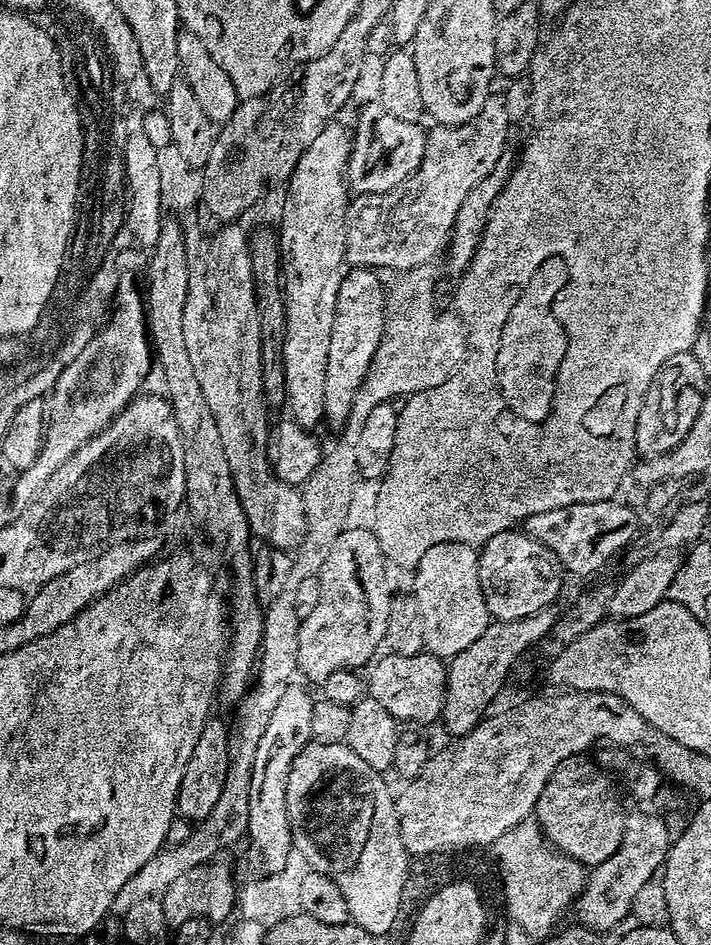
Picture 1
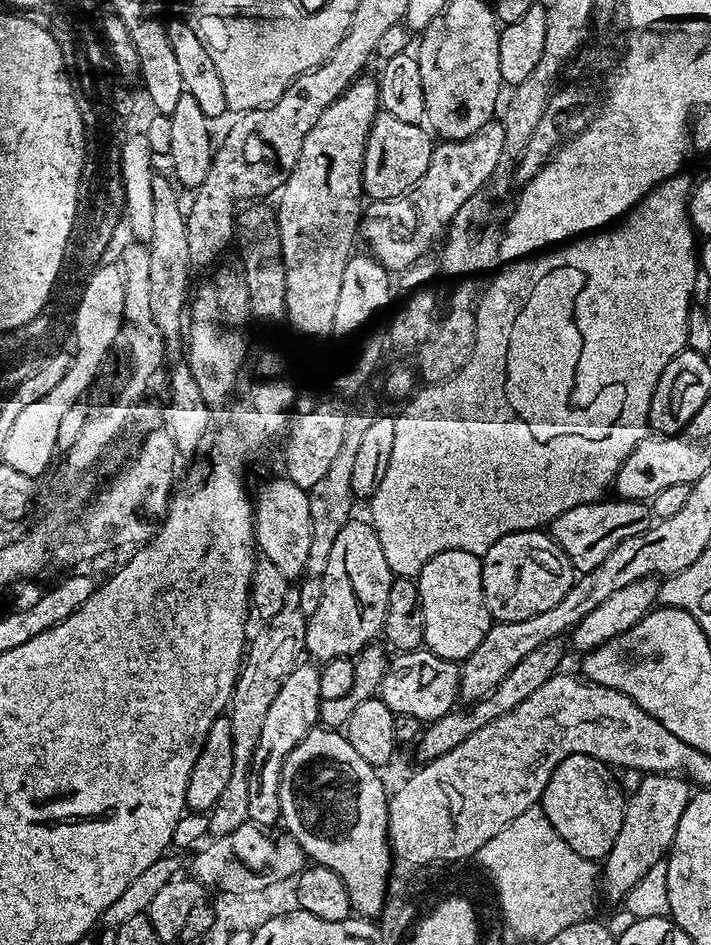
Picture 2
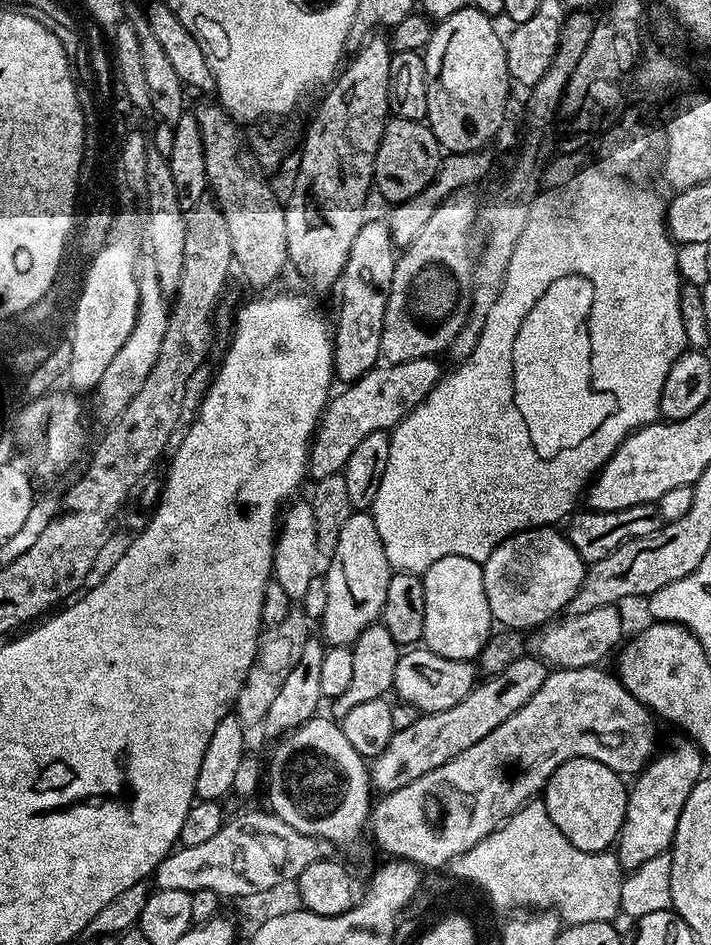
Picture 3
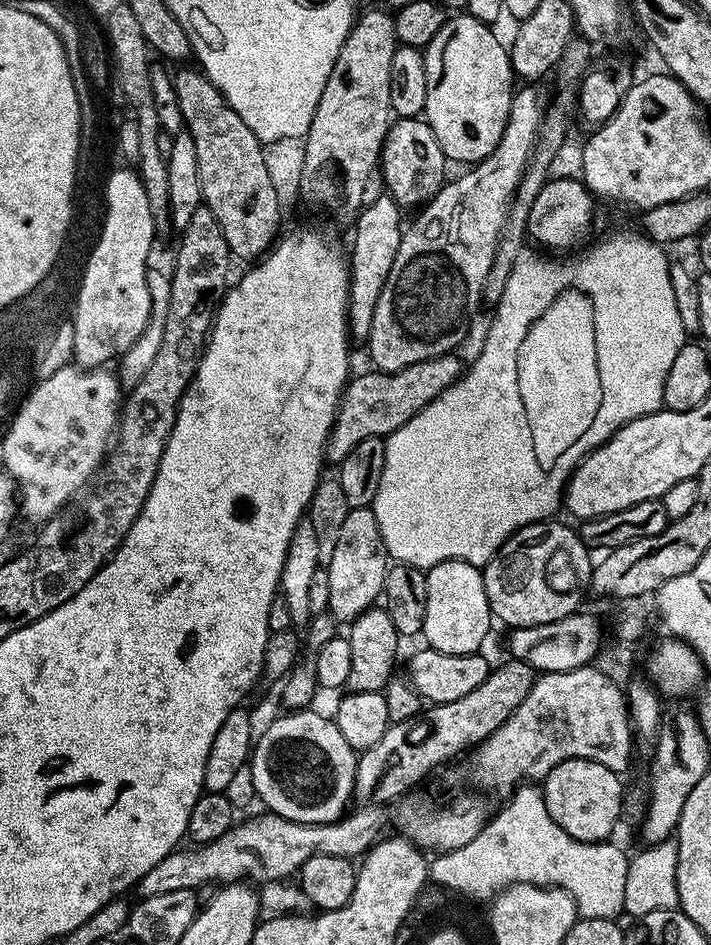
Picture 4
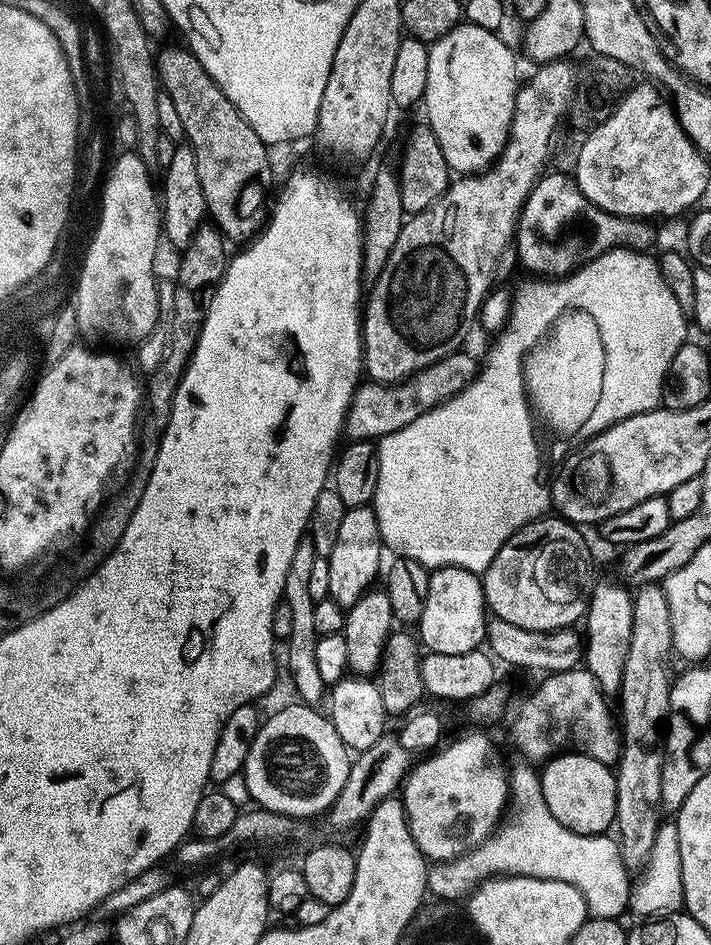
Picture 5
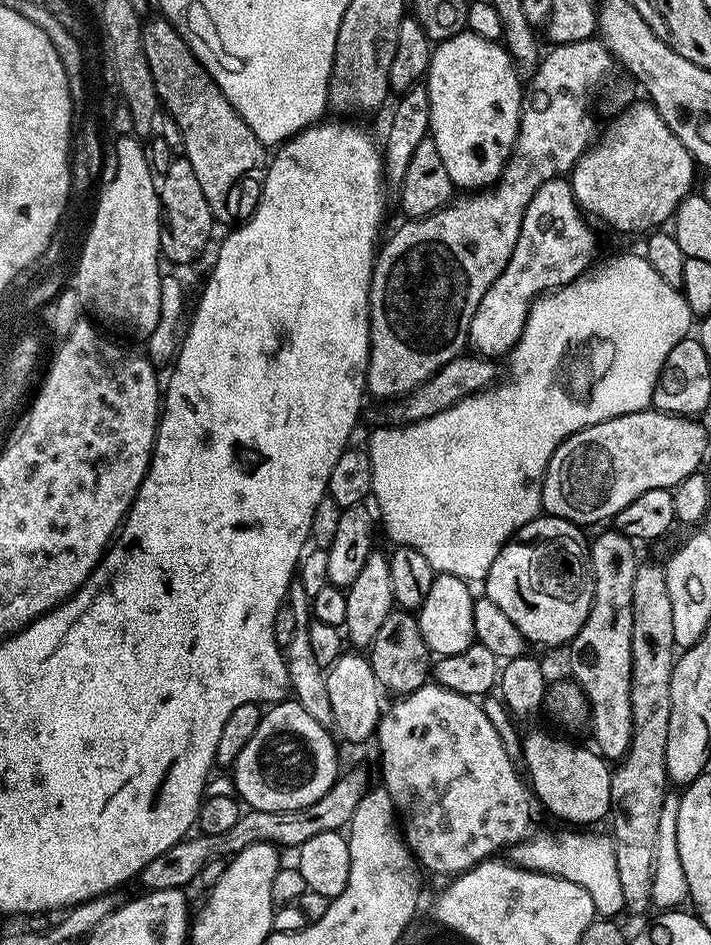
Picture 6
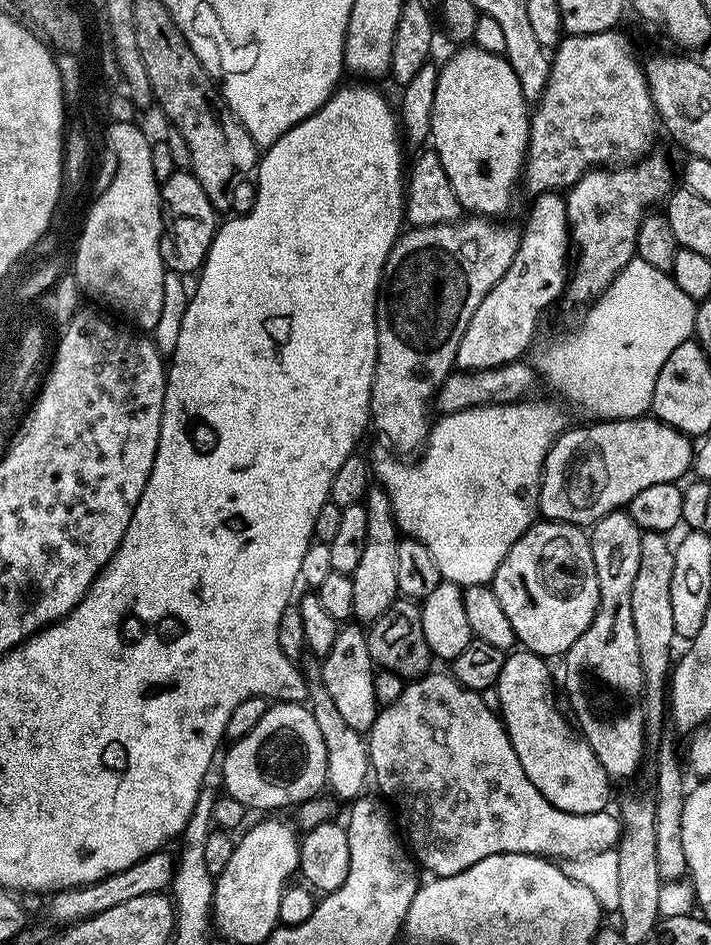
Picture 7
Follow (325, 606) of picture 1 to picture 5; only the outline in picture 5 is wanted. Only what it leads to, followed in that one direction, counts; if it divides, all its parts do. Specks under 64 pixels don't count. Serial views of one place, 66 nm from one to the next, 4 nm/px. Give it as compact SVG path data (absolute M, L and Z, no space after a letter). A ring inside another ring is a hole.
M371 506L362 508L349 508L342 518L342 527L338 530L338 542L330 546L330 554L326 559L330 570L330 590L328 595L331 600L338 602L346 610L358 602L365 592L373 587L376 575L381 575L380 552L382 553L382 541L378 530L378 518L376 509Z

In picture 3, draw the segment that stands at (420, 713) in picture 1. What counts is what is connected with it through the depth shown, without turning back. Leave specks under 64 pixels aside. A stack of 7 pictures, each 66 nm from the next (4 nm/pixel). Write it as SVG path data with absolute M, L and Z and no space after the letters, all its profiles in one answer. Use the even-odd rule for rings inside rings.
M416 646L401 655L394 670L392 687L403 703L416 707L422 714L431 714L458 706L458 702L462 702L477 683L478 668L473 661L442 658L426 646Z

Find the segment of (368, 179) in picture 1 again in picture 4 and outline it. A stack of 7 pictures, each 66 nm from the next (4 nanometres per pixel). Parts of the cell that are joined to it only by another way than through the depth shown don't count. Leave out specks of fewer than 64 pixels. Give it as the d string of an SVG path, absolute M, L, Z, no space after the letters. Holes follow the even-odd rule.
M400 118L388 129L384 148L380 152L378 172L384 175L387 195L405 209L415 209L427 204L444 187L444 164L444 151L438 146L438 138L434 138L434 130L428 121L423 118Z

